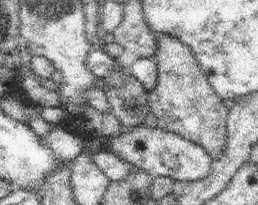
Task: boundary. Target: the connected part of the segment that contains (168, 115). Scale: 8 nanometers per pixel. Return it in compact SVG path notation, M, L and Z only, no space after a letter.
M158 36L156 38L156 86L146 92L150 112L156 116L156 126L168 132L178 134L180 138L198 144L204 148L204 152L210 156L212 162L216 162L226 146L226 118L230 104L222 100L206 78L202 76L198 62L194 60L192 52L178 40L170 36Z

